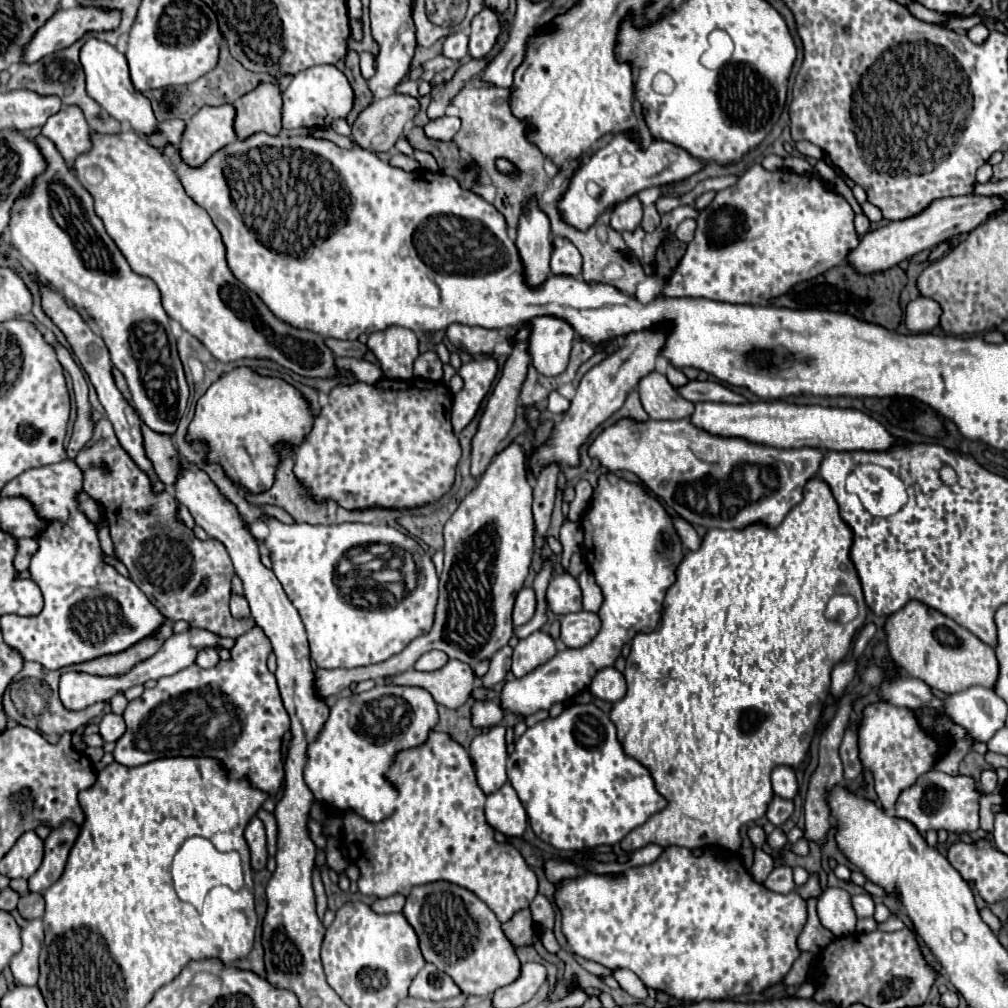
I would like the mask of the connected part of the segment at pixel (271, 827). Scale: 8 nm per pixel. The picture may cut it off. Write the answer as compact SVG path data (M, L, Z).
M260 809L256 813L256 817L264 823L266 827L266 835L268 835L268 853L274 855L276 853L276 839L278 839L278 829L276 829L276 817L270 813L270 811L264 811Z

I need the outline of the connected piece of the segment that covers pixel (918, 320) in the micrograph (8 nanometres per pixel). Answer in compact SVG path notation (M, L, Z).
M918 297L908 303L906 309L906 327L912 333L926 333L932 331L940 323L942 307L928 297Z

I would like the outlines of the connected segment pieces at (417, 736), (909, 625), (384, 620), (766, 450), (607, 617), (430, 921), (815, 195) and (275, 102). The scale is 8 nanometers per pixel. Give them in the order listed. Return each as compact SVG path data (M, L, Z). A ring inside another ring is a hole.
M376 685L370 691L356 693L346 699L338 699L334 707L330 707L330 715L318 733L316 741L312 741L306 749L306 767L304 781L314 795L314 803L324 803L328 809L338 813L352 811L370 823L378 823L388 819L398 801L398 789L386 779L386 771L396 761L400 751L422 745L428 739L428 733L438 723L436 701L422 687L396 687L396 685Z
M910 601L904 609L890 615L886 621L886 633L894 663L898 663L912 677L926 681L934 689L944 693L958 693L972 685L994 689L998 681L1000 665L994 649L950 617L922 605L920 601Z
M262 515L260 521L270 529L270 535L262 543L270 551L272 571L302 617L308 633L310 659L316 667L354 669L382 663L398 655L412 639L432 629L438 575L430 555L410 535L388 525L286 525L268 515ZM378 543L398 547L398 553L406 551L414 561L416 585L412 585L402 599L390 599L390 587L376 581L374 585L366 585L366 577L360 571L350 569L340 573L340 561L346 559L350 549Z
M620 419L618 423L614 423L612 427L604 429L596 439L594 443L590 445L590 457L596 457L600 459L600 463L604 467L608 467L610 471L616 471L616 469L622 469L622 471L630 471L634 475L638 475L646 485L648 489L652 489L660 499L664 499L664 505L668 507L668 511L674 511L678 513L680 517L684 517L686 521L690 521L692 525L702 525L706 529L744 529L746 525L750 523L766 523L770 527L776 527L782 523L782 519L788 515L788 511L798 505L798 501L802 501L802 489L804 489L804 483L816 475L820 463L822 463L822 451L820 449L776 449L776 447L768 447L768 445L754 445L746 439L726 439L726 437L716 437L716 435L710 435L706 433L704 429L698 429L690 423L690 419L678 419L678 421L644 421L644 423L636 423L632 419Z
M610 473L598 481L592 505L582 517L582 529L582 555L604 591L604 603L598 611L602 627L588 645L558 651L548 663L526 677L506 681L500 691L500 707L508 713L528 717L588 689L594 673L612 667L628 639L636 633L650 633L660 621L666 589L674 583L674 571L682 559L680 539L662 503L650 497L640 485Z
M446 881L414 887L406 897L402 913L420 939L424 959L448 973L466 995L492 995L500 985L518 979L520 961L502 931L502 923L468 889Z
M752 165L750 169L746 169L738 181L722 191L716 193L714 201L698 215L698 227L696 227L696 235L690 241L686 255L682 257L682 265L678 265L678 273L674 273L674 277L670 277L670 285L664 285L664 295L666 297L706 297L706 299L714 299L714 301L728 301L728 303L766 303L772 297L784 295L790 287L794 287L800 281L808 281L824 271L828 271L830 267L840 265L848 251L854 249L858 245L858 235L854 231L854 211L850 207L850 203L836 191L828 189L826 183L816 177L816 175L796 175L790 173L788 169L778 169L778 171L766 171L762 165ZM736 221L742 227L742 233L738 233L736 237Z
M274 83L258 85L254 93L240 97L234 103L234 109L234 133L240 141L260 131L268 135L278 135L282 129L282 95Z

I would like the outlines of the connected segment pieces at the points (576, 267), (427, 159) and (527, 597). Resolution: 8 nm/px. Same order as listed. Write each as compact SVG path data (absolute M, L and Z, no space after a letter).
M558 239L554 243L550 267L552 273L570 273L572 277L578 277L582 273L582 255L568 239Z
M414 150L413 156L420 163L422 169L426 169L430 172L438 172L438 164L430 153Z
M522 589L516 597L516 603L514 603L514 613L512 613L514 627L528 623L534 617L534 609L536 609L534 589Z

